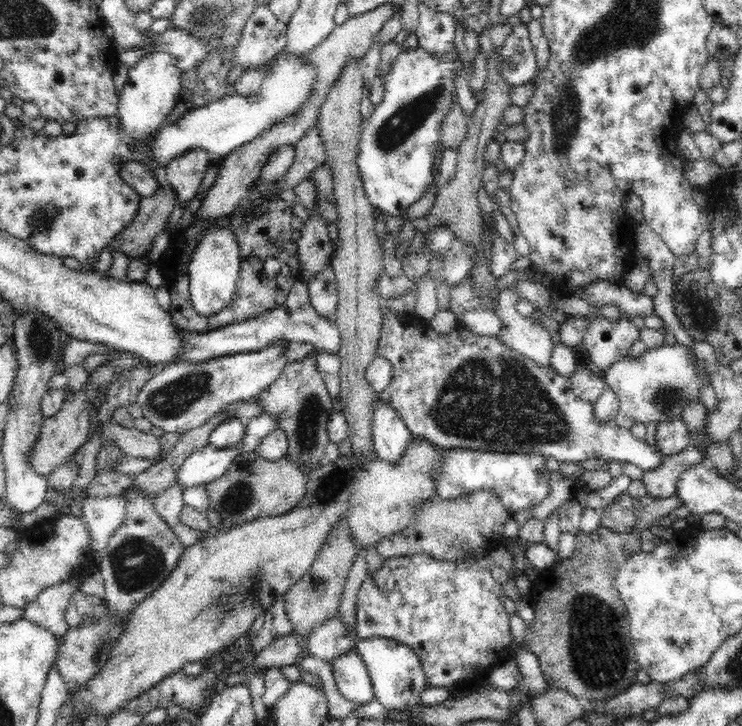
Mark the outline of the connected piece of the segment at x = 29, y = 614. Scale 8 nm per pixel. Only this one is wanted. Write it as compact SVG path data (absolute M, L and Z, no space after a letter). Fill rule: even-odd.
M72 573L66 580L45 588L25 607L23 617L54 633L56 637L64 636L69 629L65 621L65 612L72 595L82 584L84 574Z

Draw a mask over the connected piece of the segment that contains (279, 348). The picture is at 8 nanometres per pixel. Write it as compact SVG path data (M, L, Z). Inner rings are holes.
M276 339L263 349L257 351L238 352L226 354L220 358L212 358L208 362L199 364L174 363L156 372L140 390L137 396L137 404L142 409L143 416L156 428L161 428L164 433L186 433L205 424L205 422L220 413L224 406L232 405L232 402L249 401L258 397L267 390L280 376L282 370L289 364L286 359L288 341Z

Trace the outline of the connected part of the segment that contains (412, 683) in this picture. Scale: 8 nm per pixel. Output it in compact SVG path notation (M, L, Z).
M391 638L359 639L355 646L367 666L374 696L387 709L404 710L420 704L420 693L427 687L426 675L418 655L410 647Z

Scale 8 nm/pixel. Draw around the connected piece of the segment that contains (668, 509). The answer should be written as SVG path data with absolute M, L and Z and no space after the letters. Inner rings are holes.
M674 494L669 498L652 499L649 496L640 497L636 499L636 506L634 511L638 515L634 529L642 531L645 528L652 526L653 522L657 519L661 520L663 517L668 516L676 508L682 506L682 501Z

